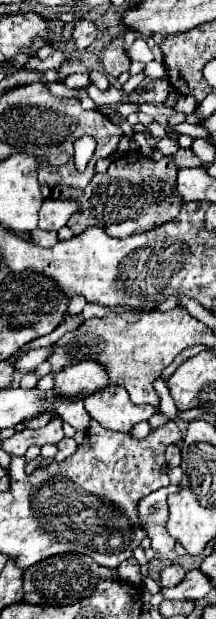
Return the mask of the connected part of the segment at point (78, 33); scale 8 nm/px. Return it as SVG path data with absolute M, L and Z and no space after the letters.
M81 19L77 21L75 29L73 29L73 43L75 43L75 51L77 53L83 53L87 49L87 45L95 39L97 35L97 27L93 21L87 21L87 19Z

